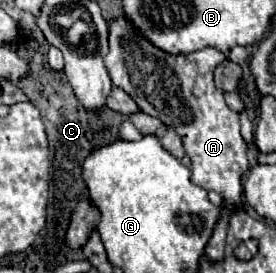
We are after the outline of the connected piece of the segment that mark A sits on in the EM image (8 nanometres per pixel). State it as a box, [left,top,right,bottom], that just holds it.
[105,18,249,206]

